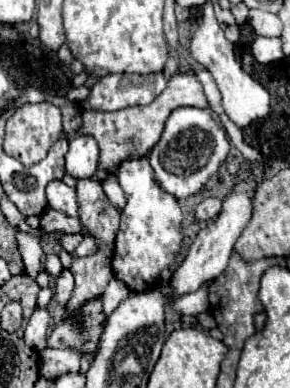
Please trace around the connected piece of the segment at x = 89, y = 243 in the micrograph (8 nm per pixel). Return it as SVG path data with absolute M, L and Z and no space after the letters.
M85 235L83 241L79 243L79 247L71 253L71 257L73 257L73 259L77 259L77 257L87 257L87 255L91 255L95 249L97 249L95 239L93 239L91 235Z

